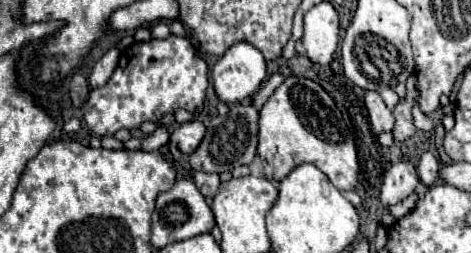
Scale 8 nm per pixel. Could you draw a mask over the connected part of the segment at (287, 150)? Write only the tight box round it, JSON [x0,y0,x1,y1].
[257,76,359,190]

